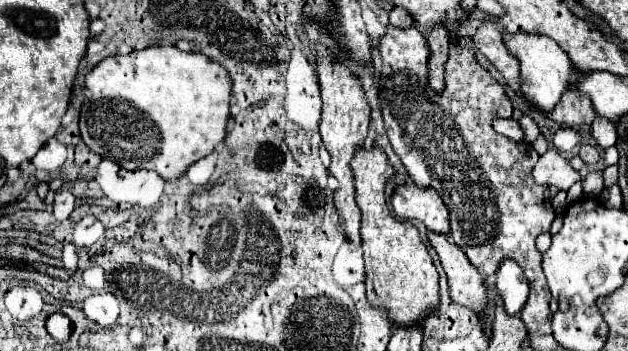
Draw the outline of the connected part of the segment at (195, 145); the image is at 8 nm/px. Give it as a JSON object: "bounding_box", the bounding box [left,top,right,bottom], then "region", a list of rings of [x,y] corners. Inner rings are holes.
{"bounding_box":[80,46,232,180],"region":[[[148,46],[144,50],[136,50],[136,52],[130,52],[126,56],[108,56],[104,58],[102,62],[98,62],[88,74],[86,74],[86,80],[84,80],[84,102],[82,102],[82,108],[80,108],[80,136],[82,140],[86,142],[86,146],[96,152],[98,156],[102,158],[108,158],[116,164],[120,164],[122,168],[126,170],[138,170],[138,168],[146,168],[146,170],[154,170],[156,174],[160,174],[164,180],[170,180],[170,178],[180,178],[188,168],[190,164],[198,162],[200,158],[208,156],[216,144],[220,140],[224,140],[224,134],[226,134],[226,122],[230,118],[230,110],[228,110],[228,102],[230,102],[230,88],[232,88],[232,82],[228,78],[228,72],[222,70],[222,66],[214,60],[210,60],[208,56],[202,56],[202,54],[192,54],[192,52],[182,52],[178,50],[176,46]]]}

